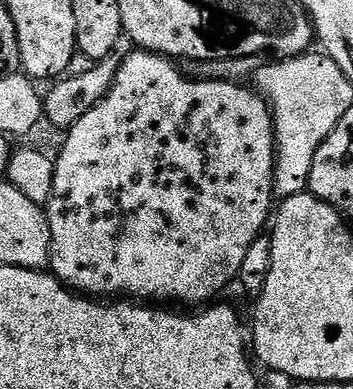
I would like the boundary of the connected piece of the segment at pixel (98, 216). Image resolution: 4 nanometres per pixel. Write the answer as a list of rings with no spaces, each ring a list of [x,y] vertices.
[[[134,49],[134,50],[131,50],[131,52],[132,52],[132,53],[131,53],[131,55],[130,55],[130,56],[128,56],[128,57],[127,57],[127,59],[125,59],[125,58],[123,58],[123,59],[122,59],[122,60],[121,60],[121,62],[119,62],[119,64],[118,64],[118,72],[117,72],[117,73],[116,73],[116,77],[115,77],[115,78],[114,78],[114,84],[113,84],[113,85],[112,85],[112,89],[111,89],[111,90],[110,90],[110,92],[108,92],[108,94],[107,94],[107,95],[105,95],[105,96],[104,96],[104,98],[103,98],[103,99],[101,99],[101,100],[100,100],[100,101],[99,101],[99,103],[98,103],[98,104],[97,104],[97,105],[95,105],[95,106],[94,106],[94,107],[93,107],[93,109],[91,109],[91,110],[90,110],[90,111],[89,111],[89,112],[88,112],[88,113],[84,113],[84,117],[80,117],[80,121],[76,121],[76,125],[72,125],[72,126],[71,126],[71,127],[70,127],[70,128],[69,128],[69,129],[68,129],[68,130],[67,130],[67,131],[66,131],[66,140],[65,140],[65,141],[64,141],[64,145],[63,145],[63,147],[62,147],[62,149],[61,149],[61,150],[60,150],[60,151],[58,151],[58,152],[57,152],[57,155],[56,155],[56,162],[55,162],[55,165],[54,165],[54,193],[55,193],[55,196],[54,196],[54,198],[53,198],[53,199],[51,199],[51,200],[50,200],[50,202],[49,202],[49,204],[48,204],[48,216],[49,216],[49,222],[50,222],[50,229],[51,229],[51,245],[50,245],[50,266],[49,266],[49,270],[50,270],[50,271],[51,271],[51,272],[52,272],[52,274],[53,274],[53,276],[54,276],[54,278],[56,278],[56,279],[59,279],[59,281],[61,281],[61,283],[64,283],[64,284],[66,284],[66,286],[67,286],[67,287],[69,287],[69,288],[70,288],[70,290],[71,290],[71,291],[73,291],[73,292],[75,292],[75,293],[81,293],[81,294],[82,294],[82,295],[83,295],[83,296],[86,296],[86,297],[125,297],[125,298],[126,298],[126,299],[127,299],[127,300],[130,300],[130,301],[158,301],[158,300],[154,300],[154,299],[160,299],[160,300],[162,300],[162,301],[170,301],[170,302],[172,302],[172,303],[169,303],[169,304],[172,304],[172,305],[178,305],[178,304],[174,304],[174,303],[202,303],[202,304],[198,304],[198,305],[206,305],[206,304],[209,304],[209,303],[210,303],[210,302],[211,302],[211,301],[214,301],[214,300],[217,300],[217,299],[218,299],[218,298],[219,298],[219,296],[221,296],[221,295],[218,295],[218,294],[220,294],[220,293],[221,293],[221,291],[222,291],[222,290],[224,290],[224,289],[225,289],[225,287],[226,287],[226,286],[228,286],[228,285],[229,285],[229,283],[230,283],[230,282],[231,282],[231,283],[232,283],[232,284],[233,284],[233,283],[234,283],[234,282],[235,282],[235,280],[237,280],[237,278],[238,278],[238,274],[239,274],[239,273],[240,273],[240,264],[242,264],[242,262],[243,262],[243,261],[244,261],[244,256],[245,256],[245,255],[247,255],[247,253],[248,253],[248,249],[249,249],[249,248],[250,248],[250,246],[252,246],[252,241],[256,241],[256,240],[257,240],[257,239],[258,239],[258,236],[259,236],[259,235],[261,235],[261,234],[263,234],[263,232],[265,232],[265,231],[266,231],[266,230],[267,230],[267,227],[268,227],[268,224],[269,224],[269,223],[270,223],[270,222],[271,222],[271,219],[272,219],[272,203],[271,203],[271,207],[270,207],[270,199],[271,199],[271,200],[272,200],[272,196],[273,196],[273,195],[274,195],[274,116],[273,116],[273,114],[272,114],[272,111],[271,111],[271,108],[270,108],[270,107],[269,107],[269,106],[268,106],[268,103],[267,103],[267,100],[266,100],[266,99],[265,99],[265,98],[263,98],[263,96],[262,96],[262,99],[261,99],[261,97],[260,97],[260,96],[258,96],[258,95],[257,95],[257,93],[256,93],[256,92],[254,92],[254,91],[249,91],[249,89],[248,89],[248,88],[249,88],[249,86],[246,86],[246,85],[239,85],[239,84],[237,84],[237,83],[203,83],[203,82],[201,82],[201,81],[195,81],[195,80],[194,80],[194,79],[193,79],[193,78],[190,78],[190,77],[187,77],[187,79],[185,79],[185,77],[184,77],[184,76],[182,76],[182,75],[180,75],[180,74],[179,74],[179,73],[178,73],[178,72],[177,72],[177,69],[178,69],[178,67],[177,67],[177,65],[178,65],[178,66],[179,66],[179,64],[178,64],[178,63],[177,63],[177,62],[175,62],[175,60],[174,60],[174,59],[173,59],[173,58],[170,58],[170,57],[167,57],[167,56],[164,56],[164,55],[160,55],[160,54],[157,54],[157,53],[155,53],[155,52],[152,52],[152,51],[144,51],[144,50],[141,50],[141,49]]]

